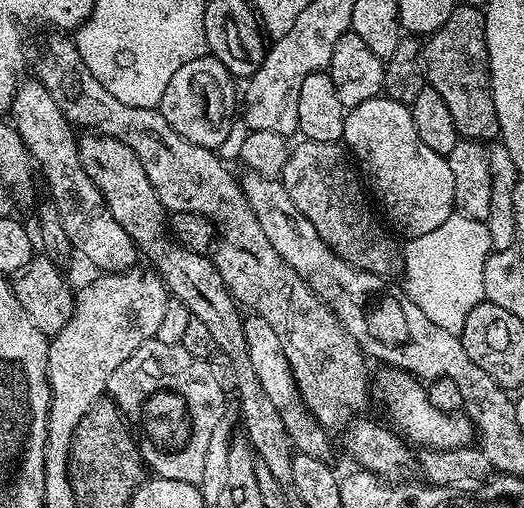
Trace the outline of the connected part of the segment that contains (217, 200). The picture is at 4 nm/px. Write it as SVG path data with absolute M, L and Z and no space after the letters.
M60 32L53 35L53 38L45 44L44 51L36 62L35 77L44 85L46 92L54 96L54 104L62 108L62 112L73 127L85 126L82 127L85 131L121 141L127 148L132 149L134 155L141 160L158 200L168 212L198 214L201 218L207 218L217 231L224 230L224 239L221 242L219 239L214 246L215 266L236 302L244 308L249 306L252 309L249 311L255 312L259 318L266 320L266 324L270 324L270 328L274 328L274 332L278 332L278 340L282 340L282 352L286 352L286 360L292 369L292 378L296 381L296 393L304 403L304 409L315 418L316 423L325 428L333 428L332 426L340 428L353 418L363 415L364 409L368 406L368 390L370 394L369 359L359 344L344 331L336 315L274 252L270 240L266 240L255 216L250 212L240 214L240 206L242 210L240 187L234 184L234 174L232 178L231 172L224 167L223 160L219 158L219 153L188 142L174 128L170 128L170 124L161 116L159 109L134 108L110 96L110 92L106 92L106 88L98 84L90 68L86 68L75 41Z

